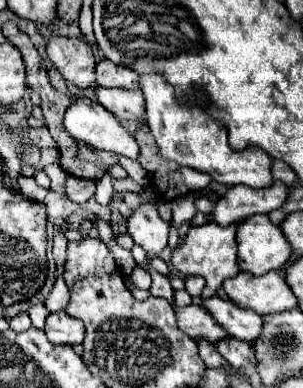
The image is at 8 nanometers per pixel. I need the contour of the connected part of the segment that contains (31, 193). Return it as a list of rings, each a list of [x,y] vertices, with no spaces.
[[[20,176],[20,177],[19,177],[19,178],[18,178],[18,179],[30,179],[30,180],[33,180],[33,181],[32,181],[32,183],[29,183],[29,184],[28,184],[28,185],[27,185],[27,197],[29,197],[29,198],[31,198],[31,199],[32,199],[32,200],[34,200],[34,201],[36,201],[36,202],[43,202],[43,200],[44,200],[44,198],[45,198],[45,196],[46,196],[46,194],[47,194],[47,190],[45,190],[45,189],[43,189],[43,188],[40,188],[40,187],[39,187],[39,186],[38,186],[38,185],[37,185],[37,184],[36,184],[36,183],[35,183],[35,181],[34,181],[34,179],[33,179],[33,178],[24,178],[24,176]]]

